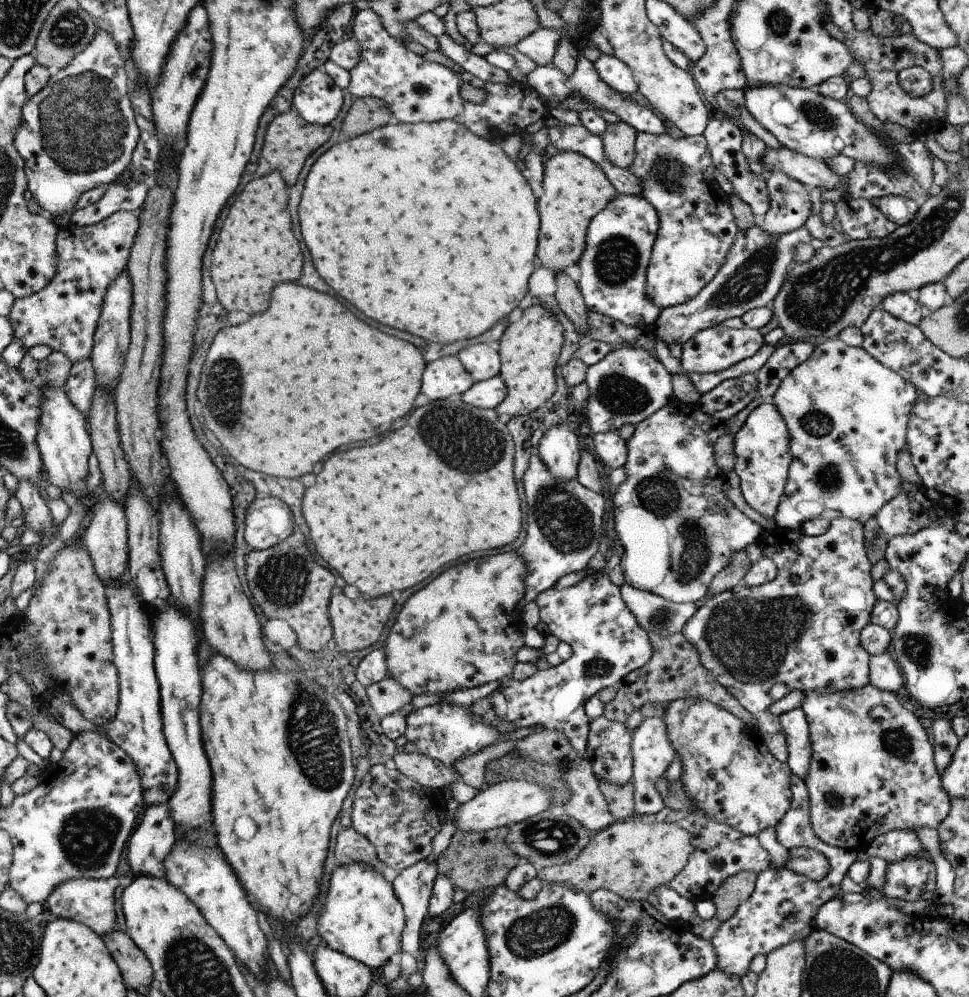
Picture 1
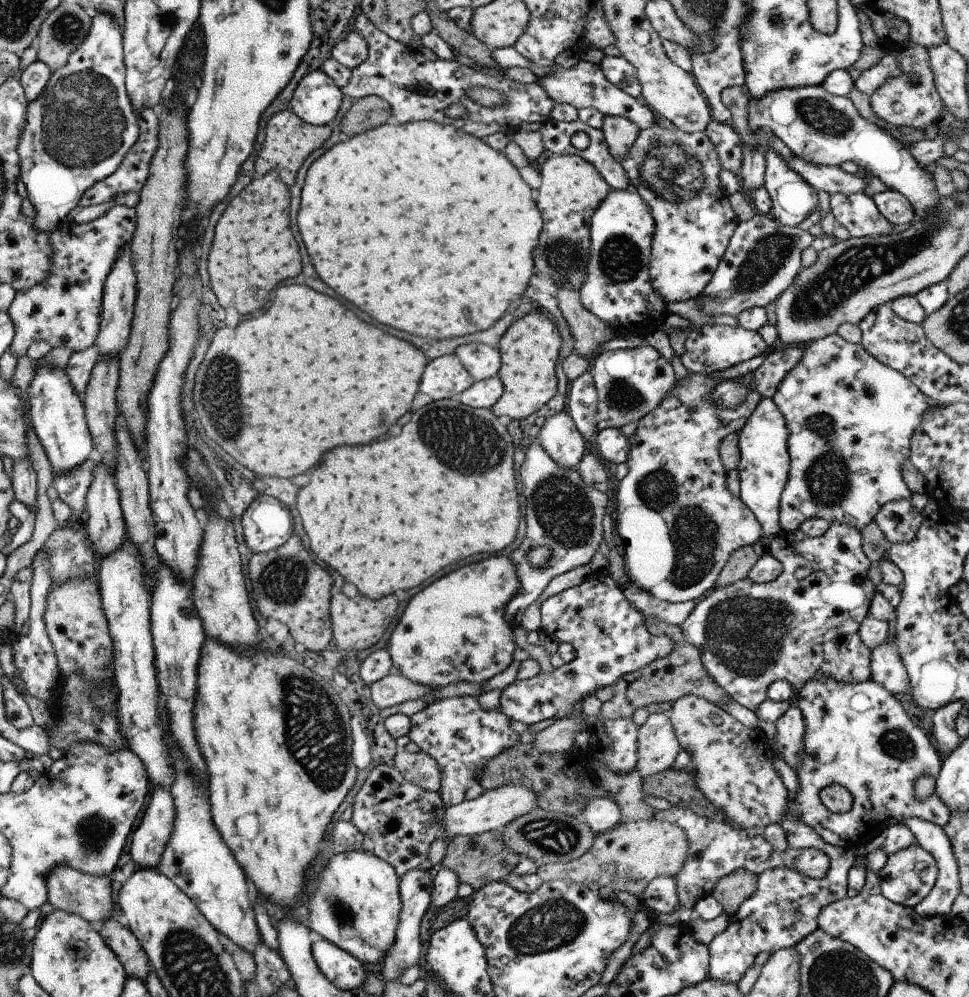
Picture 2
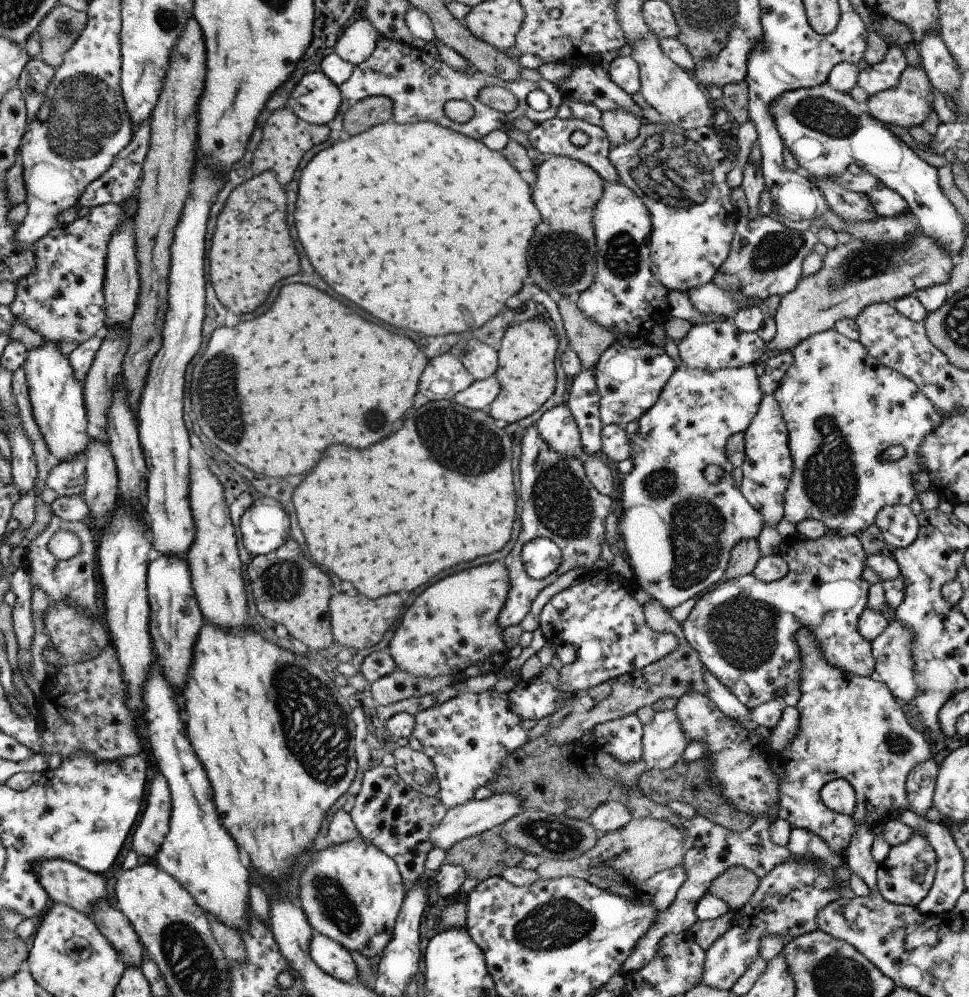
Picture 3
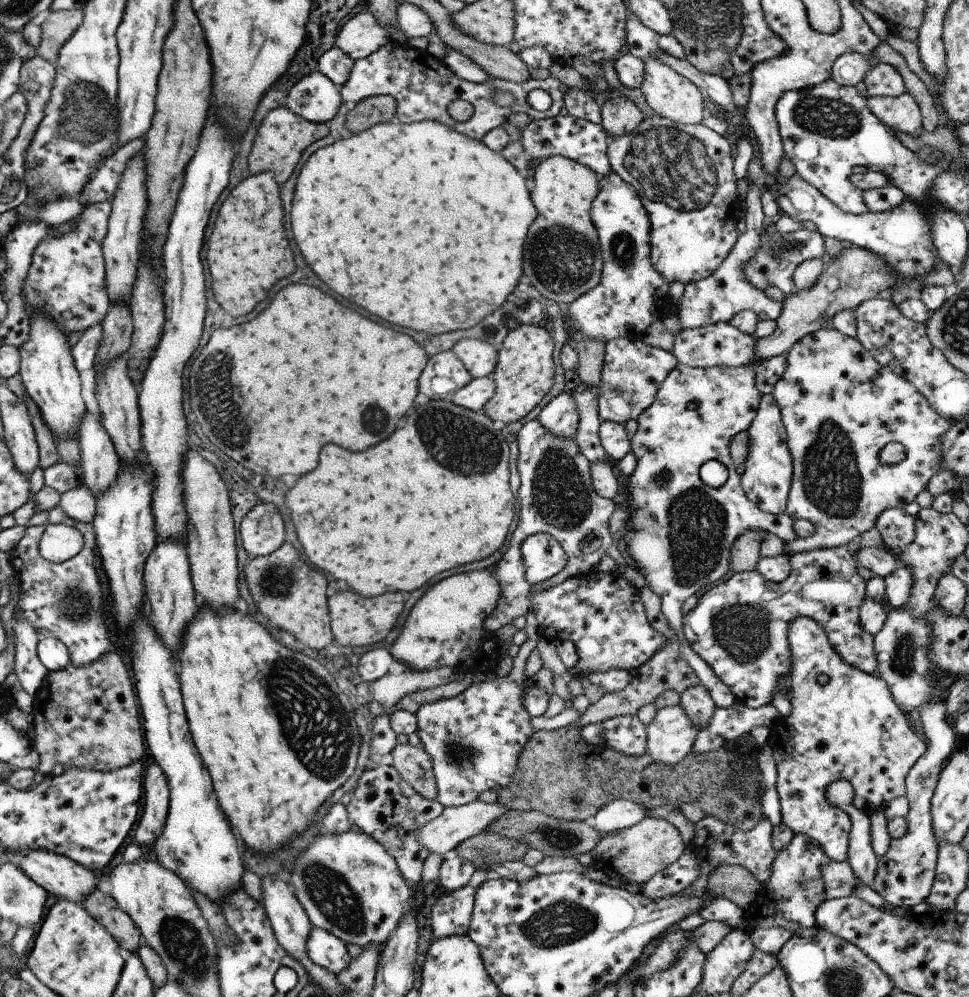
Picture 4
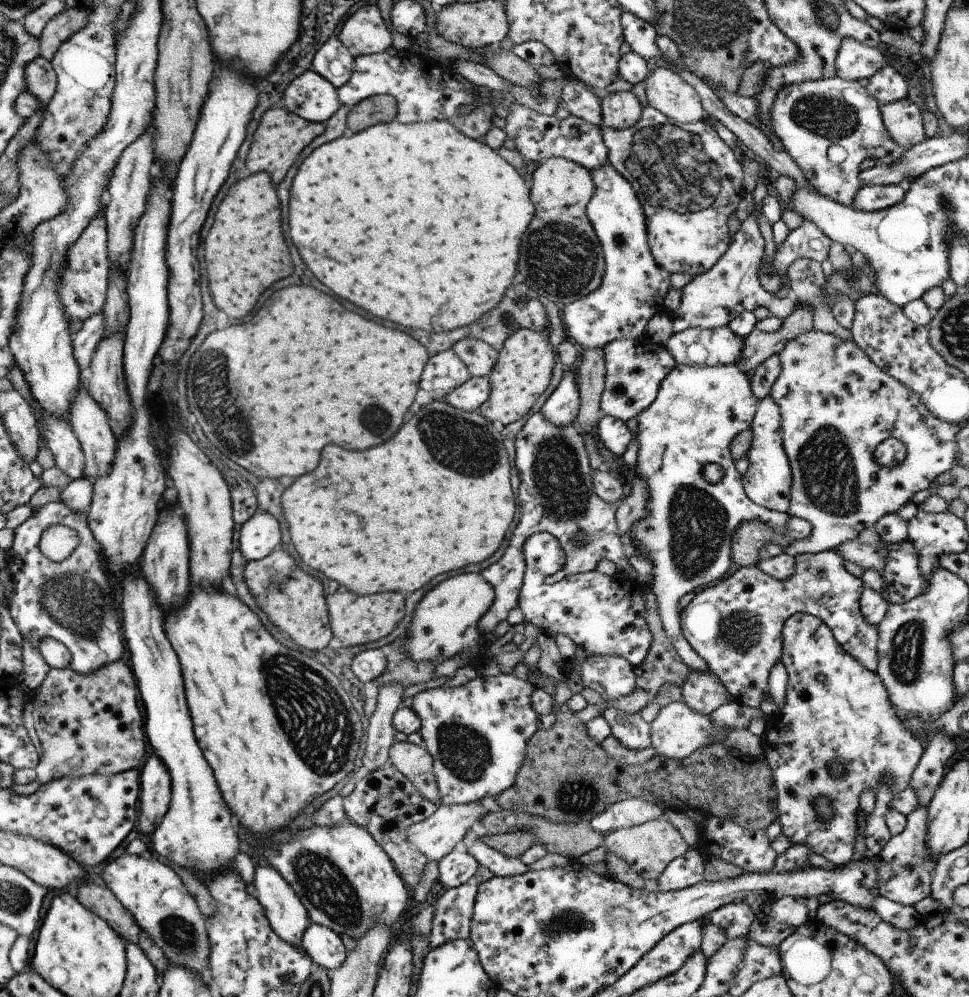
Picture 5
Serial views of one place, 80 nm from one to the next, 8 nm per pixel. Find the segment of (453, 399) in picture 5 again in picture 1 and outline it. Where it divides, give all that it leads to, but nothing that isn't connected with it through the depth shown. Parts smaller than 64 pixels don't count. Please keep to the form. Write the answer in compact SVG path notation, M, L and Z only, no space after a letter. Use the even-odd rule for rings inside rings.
M500 374L478 381L459 396L465 403L484 409L496 408L507 398L507 383Z

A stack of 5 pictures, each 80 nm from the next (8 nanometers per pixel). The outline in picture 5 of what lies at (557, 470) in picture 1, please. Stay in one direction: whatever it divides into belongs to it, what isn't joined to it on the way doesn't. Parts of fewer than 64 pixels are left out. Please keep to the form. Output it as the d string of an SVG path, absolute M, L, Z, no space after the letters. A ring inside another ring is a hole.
M565 367L562 379L550 397L544 402L541 412L548 422L559 426L576 424L579 408L582 406L582 394L579 393L578 373L574 367Z

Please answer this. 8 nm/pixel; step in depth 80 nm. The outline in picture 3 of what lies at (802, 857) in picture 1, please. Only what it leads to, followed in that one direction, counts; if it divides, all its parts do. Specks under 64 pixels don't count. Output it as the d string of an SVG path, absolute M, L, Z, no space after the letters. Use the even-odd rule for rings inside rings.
M695 815L693 818L682 817L680 827L684 834L684 846L686 855L683 861L686 870L686 882L678 890L676 899L672 905L656 916L656 922L650 926L650 930L636 942L636 948L632 950L630 958L622 964L621 971L624 975L634 974L650 964L652 958L656 958L657 950L660 948L660 940L670 934L680 934L680 932L691 933L691 928L698 922L695 916L697 903L708 893L712 880L720 876L732 866L742 866L758 876L762 880L778 864L785 862L790 857L787 847L780 847L772 842L770 837L769 818L758 818L746 831L734 831L715 824L708 818Z

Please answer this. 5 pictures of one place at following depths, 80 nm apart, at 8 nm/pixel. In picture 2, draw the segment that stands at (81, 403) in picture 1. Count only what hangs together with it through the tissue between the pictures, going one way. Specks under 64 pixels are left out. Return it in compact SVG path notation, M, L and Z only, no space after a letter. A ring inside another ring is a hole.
M95 344L86 351L72 353L67 366L66 376L75 388L76 395L82 395L91 379L92 371L100 360Z

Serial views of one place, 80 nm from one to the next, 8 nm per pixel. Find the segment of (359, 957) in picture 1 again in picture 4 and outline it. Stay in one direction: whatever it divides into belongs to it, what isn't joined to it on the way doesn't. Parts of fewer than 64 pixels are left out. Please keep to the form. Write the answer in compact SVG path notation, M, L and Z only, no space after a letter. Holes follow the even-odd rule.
M357 828L340 834L322 834L304 853L302 850L295 855L299 856L295 856L298 858L294 860L294 864L285 868L284 877L295 885L296 896L306 910L311 924L334 934L346 945L356 944L360 948L368 948L372 942L376 942L383 947L398 926L400 914L404 914L406 900L410 900L410 890L398 872L399 866L395 858L372 836Z

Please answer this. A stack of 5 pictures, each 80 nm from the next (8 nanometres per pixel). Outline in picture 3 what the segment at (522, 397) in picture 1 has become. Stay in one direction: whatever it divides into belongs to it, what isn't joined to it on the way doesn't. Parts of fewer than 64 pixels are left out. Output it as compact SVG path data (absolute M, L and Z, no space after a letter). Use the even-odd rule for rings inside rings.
M544 314L532 320L512 326L502 340L498 354L498 369L495 376L502 386L502 391L495 403L486 411L503 424L527 419L534 412L545 409L554 393L557 382L554 372L554 358L558 350L558 338L554 330L544 322Z

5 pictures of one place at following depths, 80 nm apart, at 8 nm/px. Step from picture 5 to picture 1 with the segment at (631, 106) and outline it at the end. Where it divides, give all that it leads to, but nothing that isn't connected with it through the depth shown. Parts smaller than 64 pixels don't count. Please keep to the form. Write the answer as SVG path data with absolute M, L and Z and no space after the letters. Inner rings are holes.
M620 122L606 127L601 136L605 157L618 168L628 169L636 156L637 130L628 123Z

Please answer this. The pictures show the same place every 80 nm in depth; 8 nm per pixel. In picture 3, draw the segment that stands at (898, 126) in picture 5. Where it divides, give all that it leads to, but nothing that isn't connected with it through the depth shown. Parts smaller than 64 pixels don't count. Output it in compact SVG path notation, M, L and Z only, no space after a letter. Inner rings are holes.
M907 66L900 76L896 88L884 90L868 98L868 114L884 125L895 125L910 130L924 123L926 116L933 110L934 94L930 88L930 80L922 66Z

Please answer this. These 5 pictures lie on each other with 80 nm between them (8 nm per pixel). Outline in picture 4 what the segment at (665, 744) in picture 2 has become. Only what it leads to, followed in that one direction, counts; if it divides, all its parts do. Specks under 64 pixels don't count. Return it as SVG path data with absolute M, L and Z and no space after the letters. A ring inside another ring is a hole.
M679 705L658 711L646 731L646 753L653 762L668 766L679 764L691 753L698 733Z

